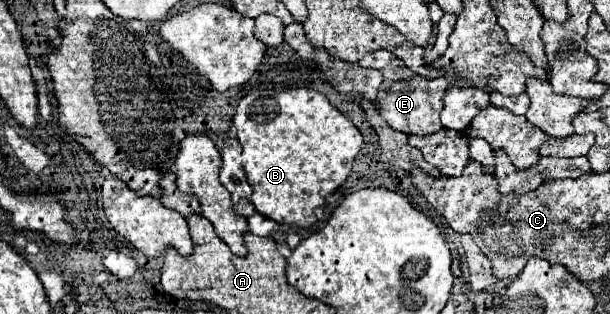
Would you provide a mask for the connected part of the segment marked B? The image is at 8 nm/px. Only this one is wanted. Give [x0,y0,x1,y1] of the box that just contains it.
[234,88,362,228]

